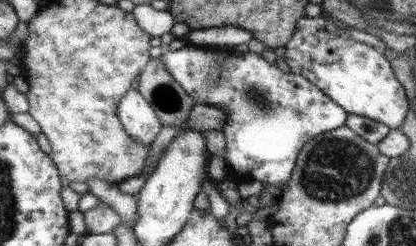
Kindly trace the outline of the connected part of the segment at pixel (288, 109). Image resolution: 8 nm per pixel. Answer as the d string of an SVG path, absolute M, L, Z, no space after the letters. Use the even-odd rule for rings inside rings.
M185 45L173 51L164 50L160 55L160 62L172 80L184 89L196 104L212 105L226 113L226 124L221 131L226 141L223 160L227 170L239 173L236 174L236 179L240 181L260 181L261 184L268 183L270 187L282 191L294 170L294 161L301 147L318 134L344 126L348 117L343 108L328 98L310 80L292 72L286 74L253 52L238 53L238 56L234 56L210 52L204 50L204 46Z

